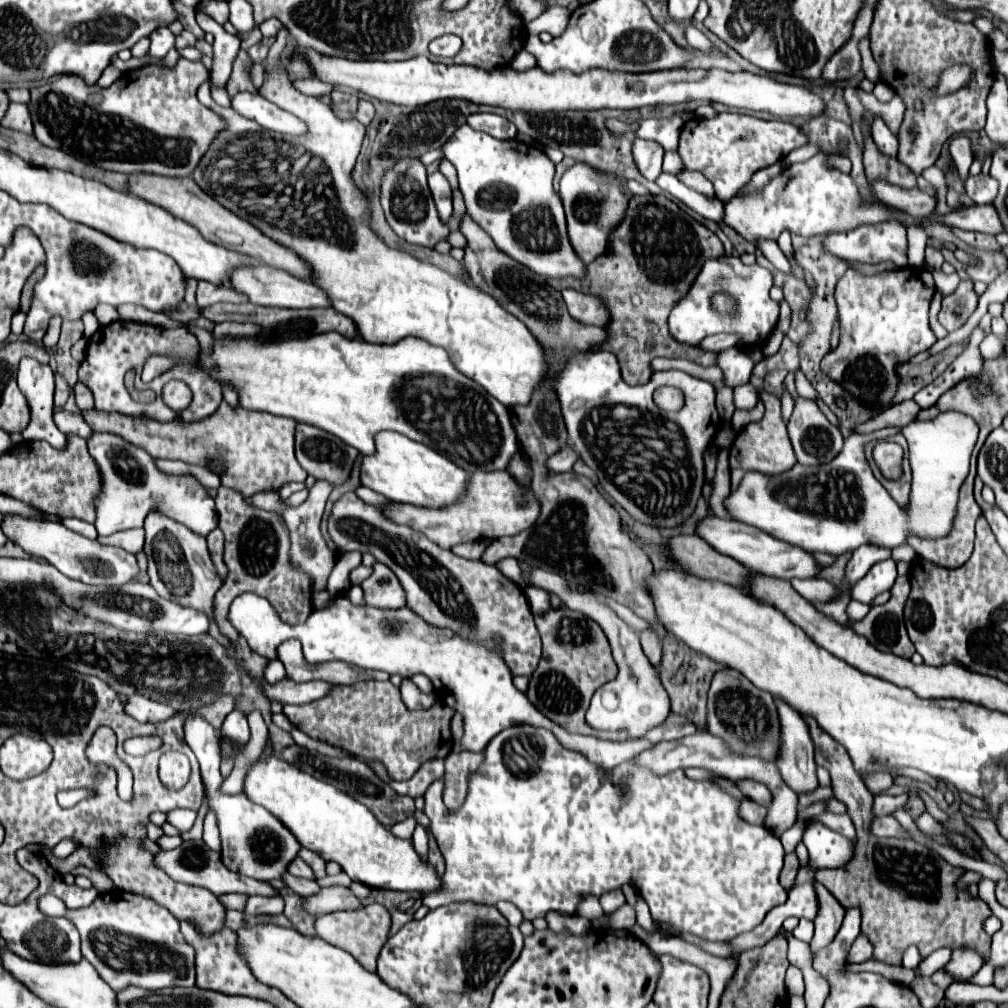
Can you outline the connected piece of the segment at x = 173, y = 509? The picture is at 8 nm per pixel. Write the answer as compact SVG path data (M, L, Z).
M92 434L88 438L90 456L100 466L102 492L96 498L96 530L98 536L140 528L148 510L160 508L172 520L186 524L190 530L208 536L218 526L214 500L204 492L202 484L192 476L170 476L154 466L154 458L144 450L128 444L114 434Z

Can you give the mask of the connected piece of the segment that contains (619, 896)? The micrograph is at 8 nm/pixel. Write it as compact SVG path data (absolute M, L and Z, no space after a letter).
M622 890L608 892L608 894L604 894L604 896L600 898L600 904L602 904L602 908L604 908L604 912L606 912L606 914L616 912L616 910L618 910L618 908L620 908L624 902L626 902L626 900L624 900Z

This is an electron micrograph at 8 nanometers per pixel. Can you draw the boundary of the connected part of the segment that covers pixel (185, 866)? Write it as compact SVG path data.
M194 840L194 842L184 842L182 846L174 848L174 850L166 850L166 852L160 852L158 856L154 856L154 862L158 868L162 868L168 876L172 876L174 880L178 882L184 882L184 884L190 884L190 886L202 886L206 890L210 890L212 894L220 896L220 894L230 894L230 892L236 892L236 894L246 894L246 896L276 896L280 894L276 888L272 888L268 882L260 882L260 880L254 880L254 878L248 878L248 876L240 876L240 874L234 874L230 872L222 860L220 860L220 854L218 852L212 852L204 840Z

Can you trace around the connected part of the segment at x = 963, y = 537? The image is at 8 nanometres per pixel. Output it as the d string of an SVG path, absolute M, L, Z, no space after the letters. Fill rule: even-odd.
M960 492L958 514L954 518L954 528L950 536L942 540L918 540L912 538L908 544L916 550L916 554L928 562L934 562L942 568L958 568L962 566L974 546L974 522L982 514L980 506L976 504L972 492Z

